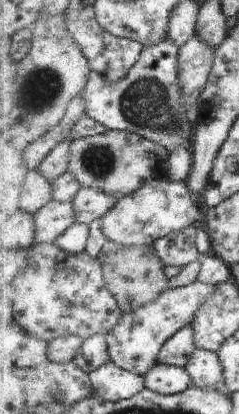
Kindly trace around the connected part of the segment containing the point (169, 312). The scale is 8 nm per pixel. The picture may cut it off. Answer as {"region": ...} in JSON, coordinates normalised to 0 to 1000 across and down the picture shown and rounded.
{"region":[[[824,676],[787,691],[707,696],[649,732],[590,742],[573,751],[519,756],[506,780],[444,809],[469,870],[515,891],[615,908],[665,877],[690,831],[782,785],[808,785],[837,756],[841,737],[908,698],[908,688]]]}

